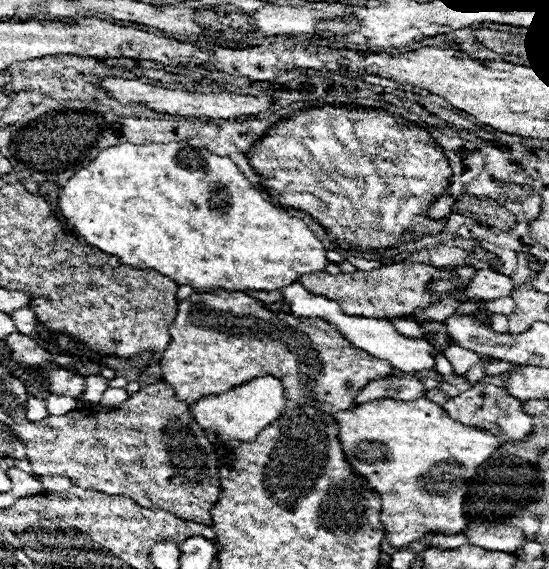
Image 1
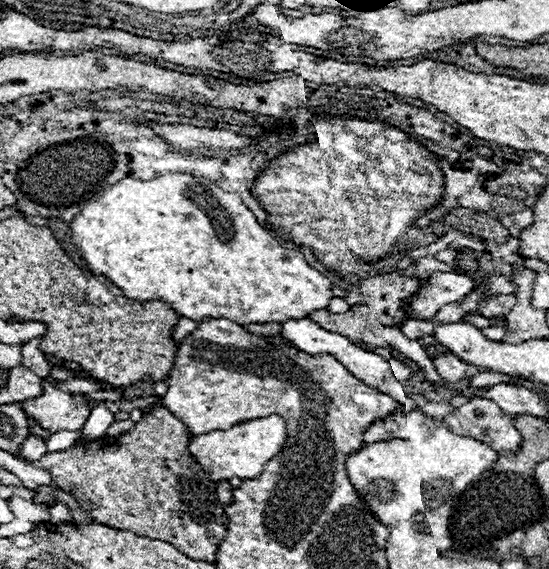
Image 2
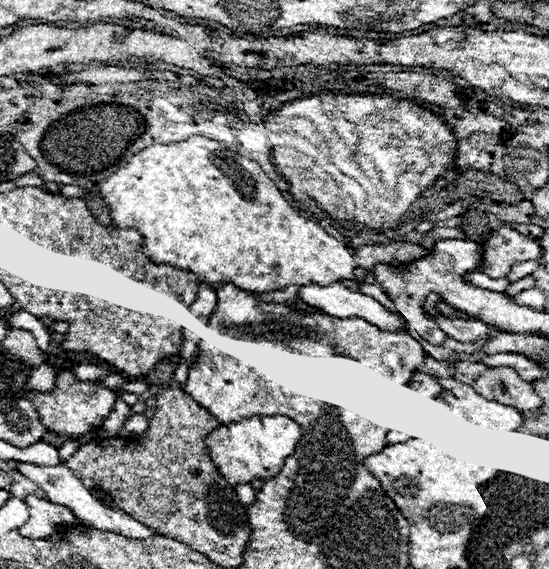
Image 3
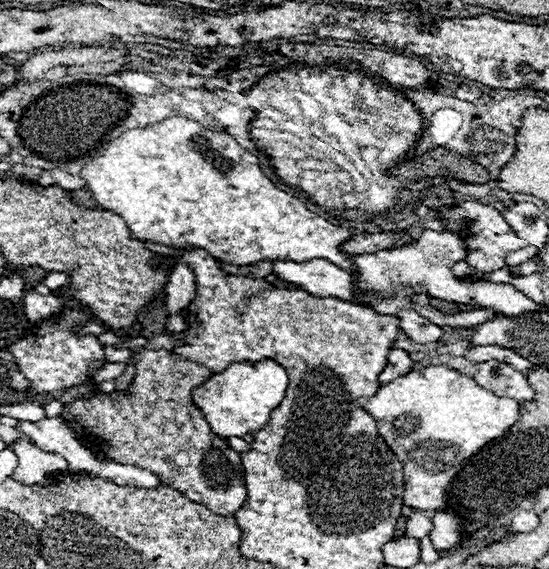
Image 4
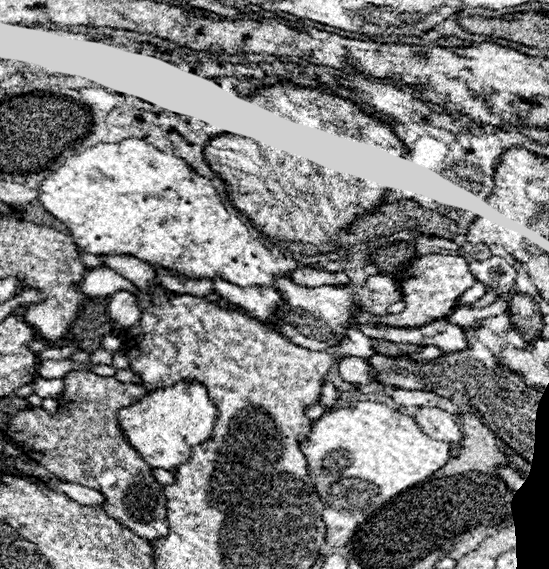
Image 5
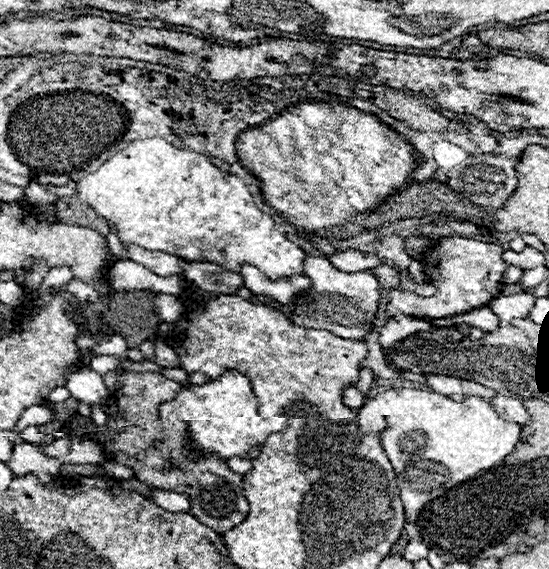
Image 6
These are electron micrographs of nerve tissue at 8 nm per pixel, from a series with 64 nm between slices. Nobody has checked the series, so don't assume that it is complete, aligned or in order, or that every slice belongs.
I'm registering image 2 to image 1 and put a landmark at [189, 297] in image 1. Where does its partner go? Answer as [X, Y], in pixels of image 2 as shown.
[193, 332]

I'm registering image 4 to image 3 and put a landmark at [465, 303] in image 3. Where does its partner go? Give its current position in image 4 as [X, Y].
[459, 295]

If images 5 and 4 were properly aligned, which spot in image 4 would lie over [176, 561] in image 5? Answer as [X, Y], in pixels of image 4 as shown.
[261, 527]

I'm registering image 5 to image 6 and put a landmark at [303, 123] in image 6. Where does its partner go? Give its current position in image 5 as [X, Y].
[284, 106]

